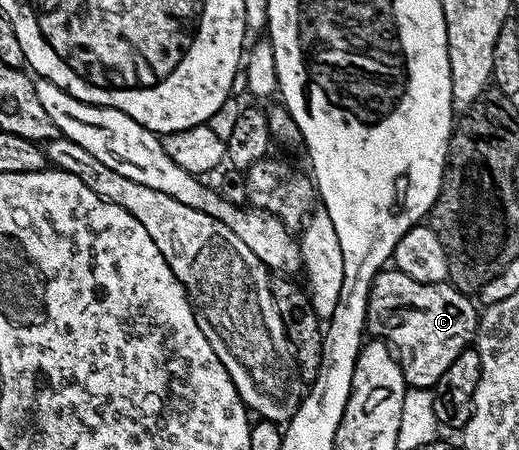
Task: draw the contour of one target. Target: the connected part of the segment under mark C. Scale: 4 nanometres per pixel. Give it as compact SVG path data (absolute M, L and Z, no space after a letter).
M382 268L369 293L365 325L370 335L389 343L401 364L406 387L428 390L436 387L455 356L470 349L479 321L473 302L470 295L459 292L448 281L416 282L402 270Z

